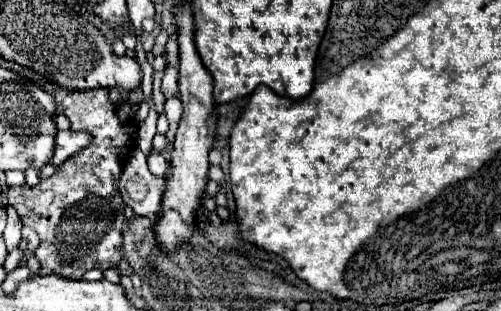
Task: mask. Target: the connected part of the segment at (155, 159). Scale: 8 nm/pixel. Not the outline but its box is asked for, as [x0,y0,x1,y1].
[148,148,168,176]

